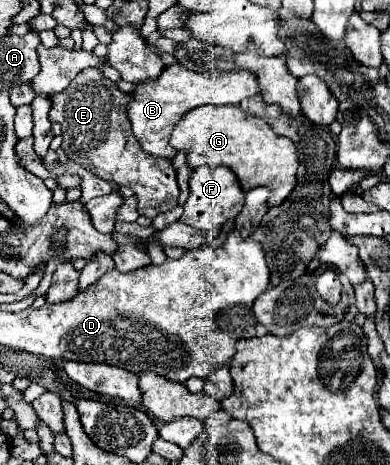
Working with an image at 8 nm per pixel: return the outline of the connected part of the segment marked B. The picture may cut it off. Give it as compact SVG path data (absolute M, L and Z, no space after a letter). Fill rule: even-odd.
M180 64L166 66L160 78L156 80L144 80L138 82L136 88L130 92L128 100L128 118L132 122L132 132L138 138L140 146L150 154L158 158L168 158L172 160L176 156L176 150L168 144L170 132L178 118L188 112L190 108L204 106L204 104L216 104L216 106L226 106L226 104L240 104L244 98L260 94L258 80L252 72L192 72L186 70Z

